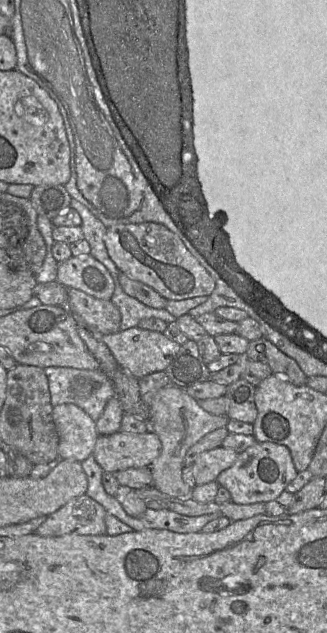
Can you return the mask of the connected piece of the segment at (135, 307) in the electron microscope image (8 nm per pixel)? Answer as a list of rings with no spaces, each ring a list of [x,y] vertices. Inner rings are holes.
[[[119,277],[114,279],[114,293],[110,301],[119,309],[121,315],[120,330],[137,327],[138,323],[145,318],[158,318],[167,324],[176,320],[165,308],[155,309],[148,307],[127,295],[120,285]]]

